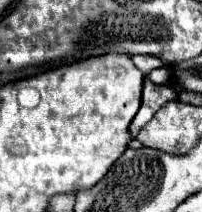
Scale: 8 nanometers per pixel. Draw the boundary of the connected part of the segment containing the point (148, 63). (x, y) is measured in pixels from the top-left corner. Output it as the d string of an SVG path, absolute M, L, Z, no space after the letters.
M134 57L132 59L134 61L134 65L144 73L144 75L148 75L152 69L156 69L156 67L162 67L162 61L156 61L154 57Z

